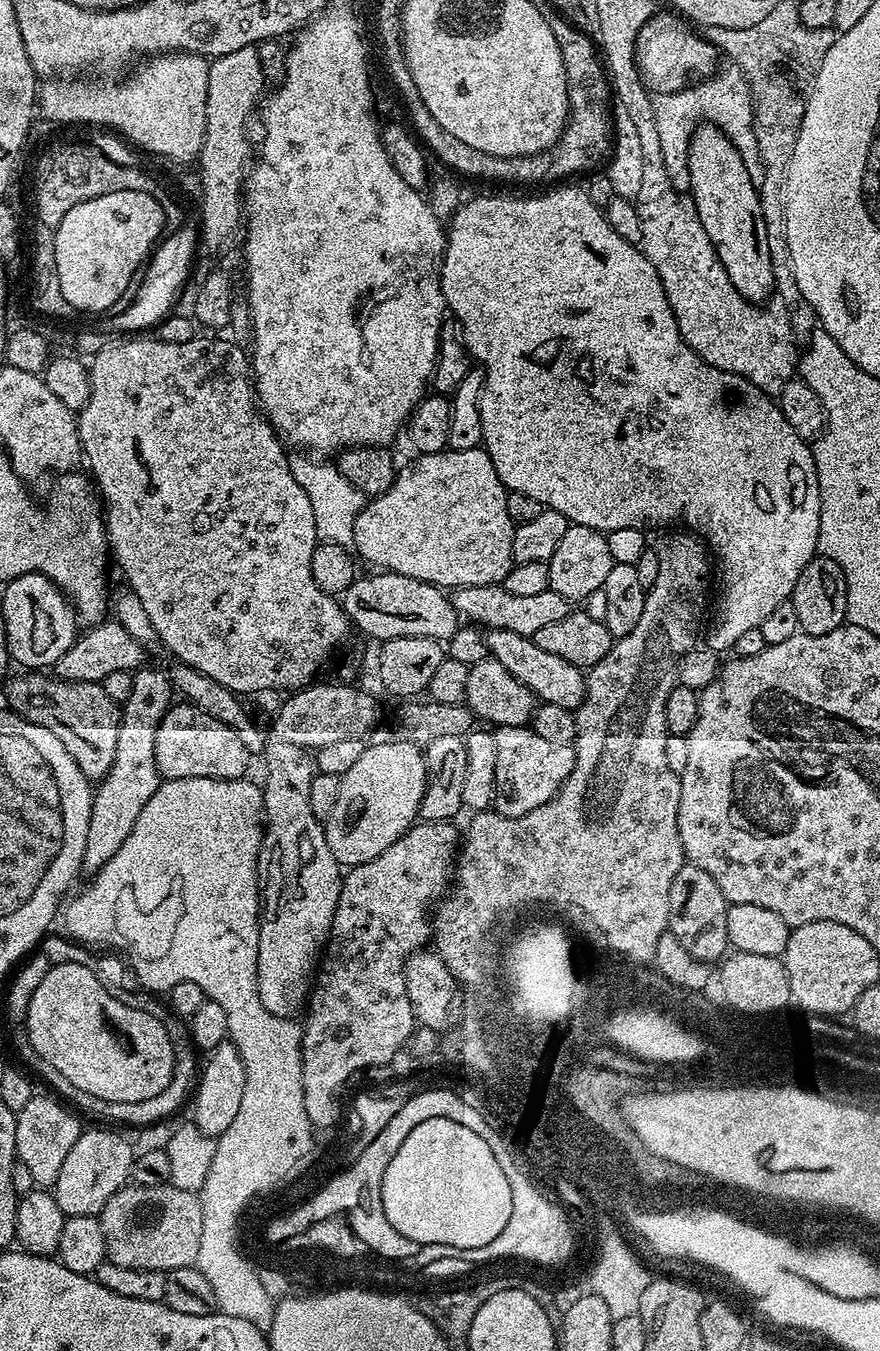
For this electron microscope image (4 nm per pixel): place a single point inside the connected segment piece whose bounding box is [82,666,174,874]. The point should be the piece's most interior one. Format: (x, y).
(122, 794)

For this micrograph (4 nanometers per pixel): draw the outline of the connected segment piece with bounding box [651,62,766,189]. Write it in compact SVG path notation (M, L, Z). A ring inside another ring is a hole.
M731 62L725 64L711 78L682 91L651 95L651 109L654 112L655 125L658 126L658 140L665 146L686 146L692 139L693 130L701 122L715 124L742 155L742 162L750 173L750 180L758 178L754 186L761 189L765 183L766 166L756 138L752 88L740 66Z

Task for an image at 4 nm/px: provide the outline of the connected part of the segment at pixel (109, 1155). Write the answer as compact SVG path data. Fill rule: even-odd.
M100 1126L104 1128L92 1128L89 1130L81 1131L80 1137L78 1138L78 1142L74 1142L74 1147L70 1149L70 1155L66 1158L66 1163L62 1165L62 1171L58 1173L58 1178L56 1179L54 1185L54 1195L56 1201L58 1202L58 1206L64 1212L65 1217L70 1216L99 1216L102 1209L106 1206L106 1202L110 1202L110 1198L114 1198L114 1194L119 1188L124 1187L125 1184L129 1183L131 1174L132 1174L132 1162L134 1159L134 1151L132 1152L132 1148L127 1144L126 1141L123 1140L122 1137L119 1136L116 1132L111 1132L108 1129L108 1126Z

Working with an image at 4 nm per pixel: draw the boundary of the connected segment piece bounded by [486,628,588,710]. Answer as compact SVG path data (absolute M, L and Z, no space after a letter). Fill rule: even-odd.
M491 629L486 636L491 659L502 662L518 682L522 682L531 690L537 701L563 708L577 709L584 700L588 685L585 673L576 668L566 658L558 658L558 654L549 654L541 650L530 636L514 634L510 630Z

